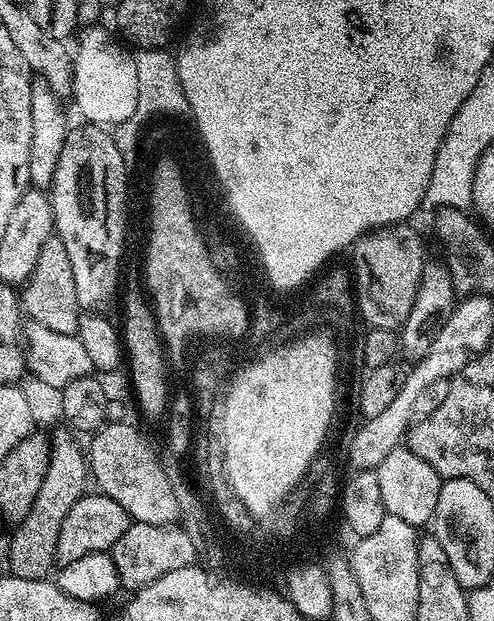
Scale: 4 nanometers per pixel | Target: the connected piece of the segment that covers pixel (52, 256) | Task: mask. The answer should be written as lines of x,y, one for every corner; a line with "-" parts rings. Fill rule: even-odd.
57,235
45,239
37,265
29,279
21,286
21,309
30,320
49,327
49,331
61,331
61,335
76,336
79,332
81,310
77,299
77,283
73,283
73,266
65,252
65,243

